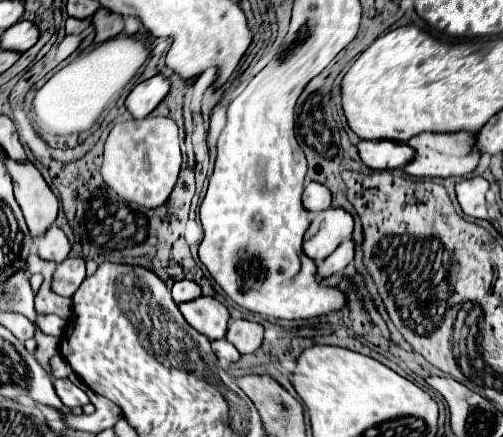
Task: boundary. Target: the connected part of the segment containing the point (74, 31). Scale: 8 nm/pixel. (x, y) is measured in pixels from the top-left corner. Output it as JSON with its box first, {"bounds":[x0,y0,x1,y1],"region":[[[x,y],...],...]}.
{"bounds":[66,19,90,35],"region":[[[68,19],[66,21],[66,35],[80,35],[90,25],[90,19]]]}

